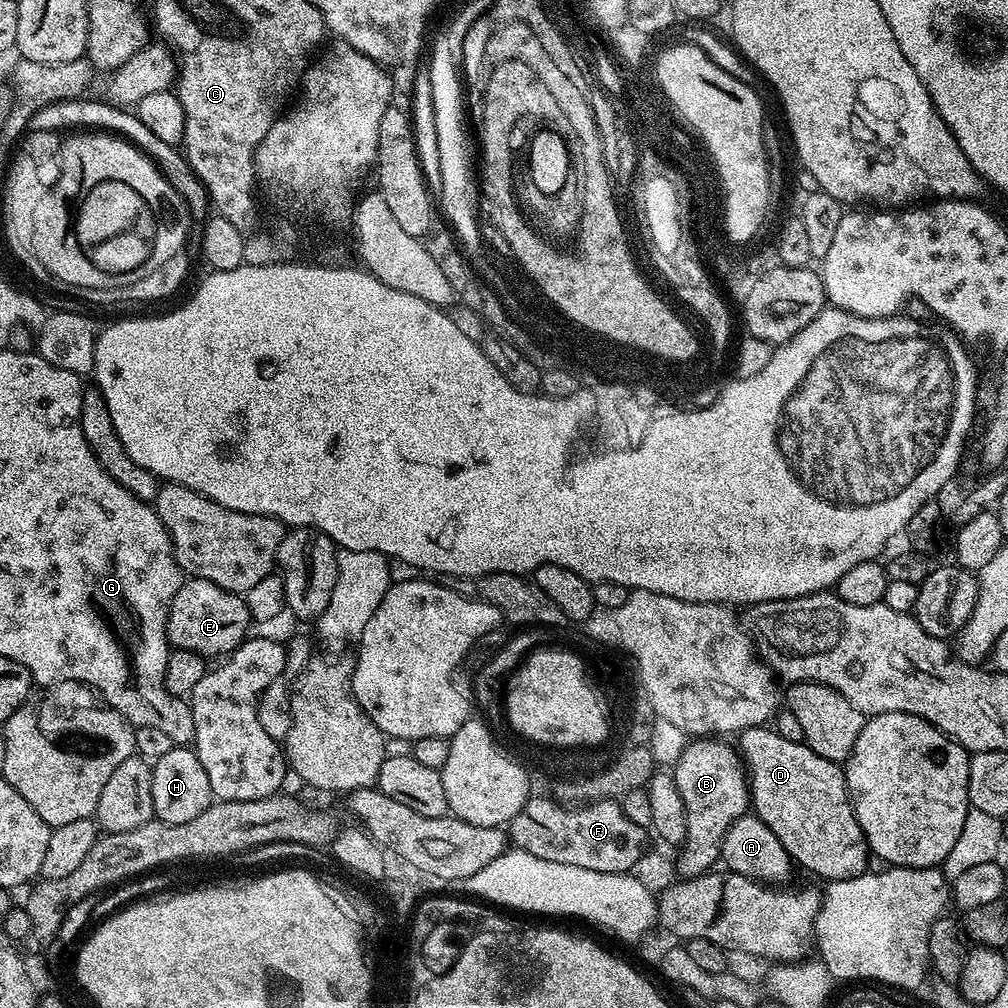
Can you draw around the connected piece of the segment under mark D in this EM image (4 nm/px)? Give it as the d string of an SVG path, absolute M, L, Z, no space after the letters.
M768 726L748 728L739 733L738 740L738 751L750 777L751 811L762 822L766 822L770 830L774 830L778 842L786 846L793 861L799 867L801 864L806 871L821 876L824 882L852 879L863 873L869 867L870 853L862 826L858 826L858 818L852 809L852 798L848 795L843 767L835 760L814 754L814 750L810 750L805 743L786 742L786 738L782 738Z

